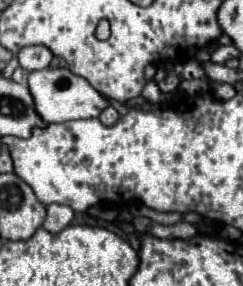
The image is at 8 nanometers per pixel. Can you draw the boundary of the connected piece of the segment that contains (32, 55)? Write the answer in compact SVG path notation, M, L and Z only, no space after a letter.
M33 45L33 47L23 47L17 57L25 71L37 71L49 67L53 53L45 45Z

